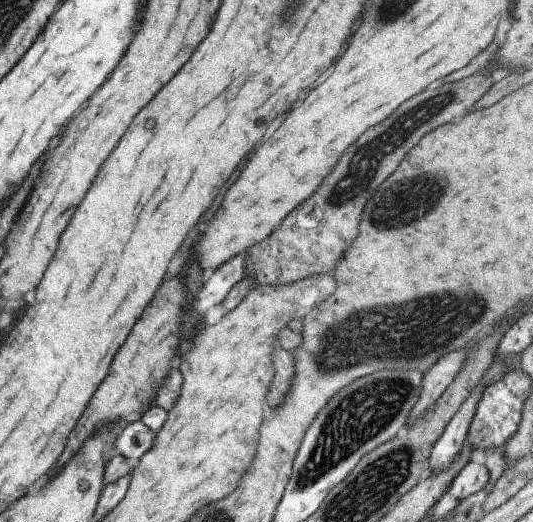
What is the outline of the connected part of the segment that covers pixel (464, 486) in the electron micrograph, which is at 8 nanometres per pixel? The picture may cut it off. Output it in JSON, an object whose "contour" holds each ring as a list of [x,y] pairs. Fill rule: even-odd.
{"contour":[[[469,462],[453,477],[446,492],[460,501],[470,494],[476,493],[484,488],[488,481],[488,469],[484,465]]]}

